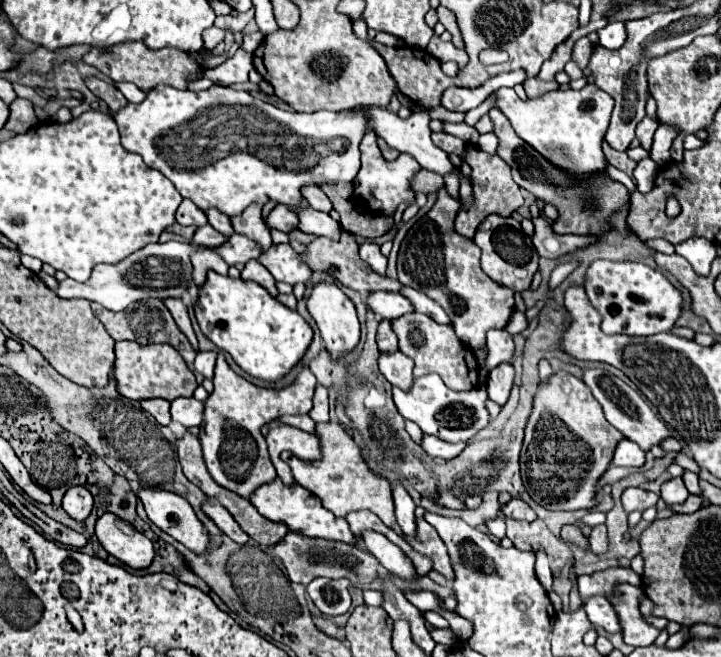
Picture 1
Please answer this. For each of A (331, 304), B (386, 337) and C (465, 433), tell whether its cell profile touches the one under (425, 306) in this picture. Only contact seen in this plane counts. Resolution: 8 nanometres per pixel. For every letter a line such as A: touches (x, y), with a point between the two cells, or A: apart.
A: apart
B: apart
C: apart

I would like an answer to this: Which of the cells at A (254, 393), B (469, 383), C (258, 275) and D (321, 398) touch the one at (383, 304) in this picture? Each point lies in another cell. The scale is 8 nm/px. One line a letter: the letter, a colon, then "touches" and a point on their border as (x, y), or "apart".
A: apart
B: touches (402, 314)
C: apart
D: apart

